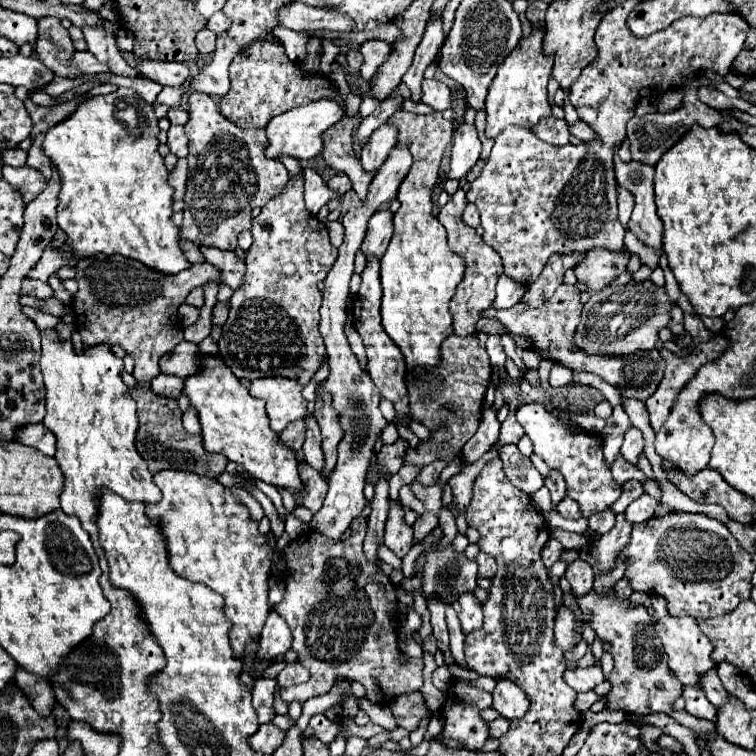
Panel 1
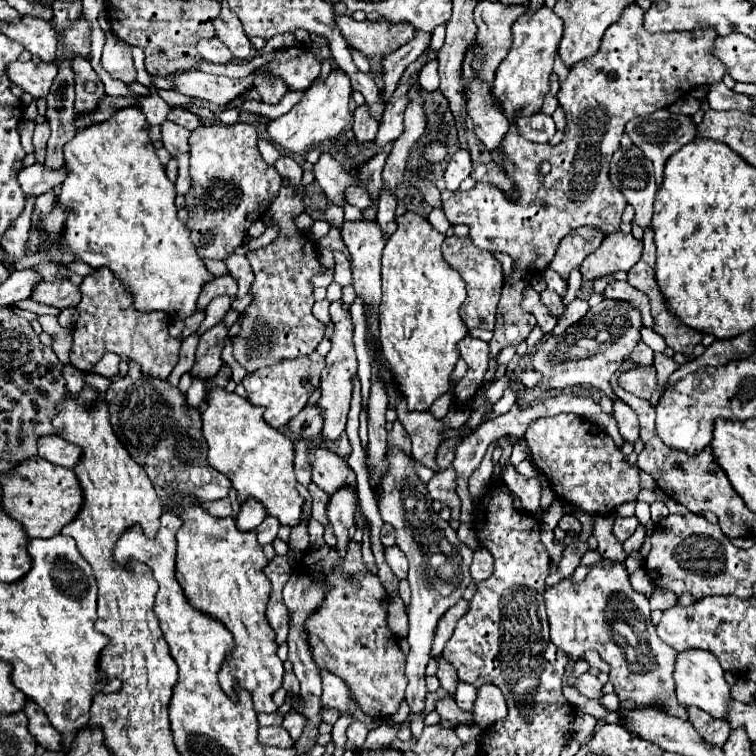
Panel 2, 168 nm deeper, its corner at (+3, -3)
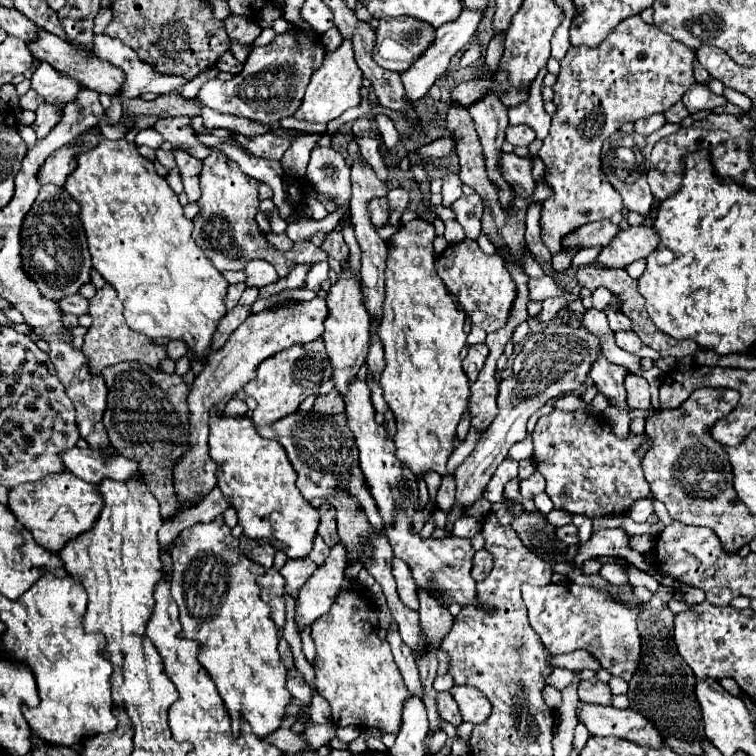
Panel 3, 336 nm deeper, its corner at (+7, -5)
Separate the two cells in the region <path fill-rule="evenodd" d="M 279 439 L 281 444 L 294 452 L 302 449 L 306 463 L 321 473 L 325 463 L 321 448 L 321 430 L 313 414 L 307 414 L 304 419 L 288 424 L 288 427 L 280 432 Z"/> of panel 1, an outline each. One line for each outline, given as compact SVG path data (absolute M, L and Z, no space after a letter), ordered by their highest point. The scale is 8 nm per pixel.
M307 414L304 418L306 432L305 441L302 446L304 460L313 466L315 470L321 473L324 467L324 453L321 448L321 430L313 414Z
M304 419L296 420L288 424L288 427L284 429L283 432L280 432L279 439L281 444L298 452L302 449L305 441L305 422Z

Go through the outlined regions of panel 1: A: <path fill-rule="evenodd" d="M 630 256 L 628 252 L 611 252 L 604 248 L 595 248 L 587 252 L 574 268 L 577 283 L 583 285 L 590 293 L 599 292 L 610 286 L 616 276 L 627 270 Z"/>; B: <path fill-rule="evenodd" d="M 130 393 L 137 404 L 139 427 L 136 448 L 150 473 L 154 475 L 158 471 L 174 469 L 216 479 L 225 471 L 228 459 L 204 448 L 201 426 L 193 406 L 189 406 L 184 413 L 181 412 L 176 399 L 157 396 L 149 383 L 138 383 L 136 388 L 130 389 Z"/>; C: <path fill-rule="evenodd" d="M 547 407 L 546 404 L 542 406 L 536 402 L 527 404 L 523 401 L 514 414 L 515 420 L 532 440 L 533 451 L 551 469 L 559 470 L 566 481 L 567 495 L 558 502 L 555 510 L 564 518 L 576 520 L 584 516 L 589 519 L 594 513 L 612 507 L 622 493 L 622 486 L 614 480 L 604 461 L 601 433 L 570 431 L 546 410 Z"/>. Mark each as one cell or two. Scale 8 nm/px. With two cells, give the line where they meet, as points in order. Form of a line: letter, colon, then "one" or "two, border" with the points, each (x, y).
A: one
B: two, border (183, 413), (181, 418), (183, 428), (188, 433), (200, 435)
C: two, border (567, 495), (576, 502), (582, 515)

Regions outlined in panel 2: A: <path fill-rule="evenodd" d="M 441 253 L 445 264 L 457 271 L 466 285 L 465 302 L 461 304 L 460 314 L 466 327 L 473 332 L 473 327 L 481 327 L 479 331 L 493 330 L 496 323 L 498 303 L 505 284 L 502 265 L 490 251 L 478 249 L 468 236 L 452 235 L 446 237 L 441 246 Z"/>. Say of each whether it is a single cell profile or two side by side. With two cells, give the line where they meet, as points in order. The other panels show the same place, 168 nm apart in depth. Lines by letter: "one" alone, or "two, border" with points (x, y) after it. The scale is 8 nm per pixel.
A: one

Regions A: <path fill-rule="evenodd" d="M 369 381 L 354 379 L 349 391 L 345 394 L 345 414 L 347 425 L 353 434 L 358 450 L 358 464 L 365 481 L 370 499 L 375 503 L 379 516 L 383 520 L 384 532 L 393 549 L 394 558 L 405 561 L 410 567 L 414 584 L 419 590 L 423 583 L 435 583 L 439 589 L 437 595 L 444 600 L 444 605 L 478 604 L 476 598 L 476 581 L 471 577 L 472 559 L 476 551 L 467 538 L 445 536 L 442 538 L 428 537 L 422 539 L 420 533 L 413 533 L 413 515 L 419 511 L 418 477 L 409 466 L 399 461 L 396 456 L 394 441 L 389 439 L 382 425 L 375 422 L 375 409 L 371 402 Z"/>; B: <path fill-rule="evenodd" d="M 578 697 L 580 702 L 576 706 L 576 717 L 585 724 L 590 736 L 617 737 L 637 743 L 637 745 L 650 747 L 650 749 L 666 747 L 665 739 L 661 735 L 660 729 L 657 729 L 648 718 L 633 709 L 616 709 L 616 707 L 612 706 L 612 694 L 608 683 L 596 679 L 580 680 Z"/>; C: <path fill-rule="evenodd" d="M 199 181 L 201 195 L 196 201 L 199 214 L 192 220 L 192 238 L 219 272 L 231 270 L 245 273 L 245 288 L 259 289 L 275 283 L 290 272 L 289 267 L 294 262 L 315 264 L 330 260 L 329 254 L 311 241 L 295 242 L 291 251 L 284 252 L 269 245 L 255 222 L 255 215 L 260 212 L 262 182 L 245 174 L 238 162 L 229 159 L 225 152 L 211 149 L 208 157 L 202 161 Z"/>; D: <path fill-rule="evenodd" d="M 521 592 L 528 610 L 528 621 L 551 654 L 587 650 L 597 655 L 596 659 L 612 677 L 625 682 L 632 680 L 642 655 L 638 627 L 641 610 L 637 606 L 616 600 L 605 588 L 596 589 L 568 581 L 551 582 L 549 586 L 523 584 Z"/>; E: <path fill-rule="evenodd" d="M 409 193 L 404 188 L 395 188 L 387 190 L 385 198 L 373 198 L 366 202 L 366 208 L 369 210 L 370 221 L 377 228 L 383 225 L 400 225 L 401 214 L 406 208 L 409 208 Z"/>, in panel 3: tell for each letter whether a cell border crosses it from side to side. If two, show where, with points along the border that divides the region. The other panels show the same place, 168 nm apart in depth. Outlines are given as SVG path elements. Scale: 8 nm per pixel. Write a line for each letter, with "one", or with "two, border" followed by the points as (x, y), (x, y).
A: one
B: two, border (580, 702), (596, 704), (611, 705)
C: two, border (242, 270), (248, 260), (260, 258), (266, 260), (274, 268), (279, 278)
D: one
E: two, border (384, 198), (388, 207), (386, 224)

